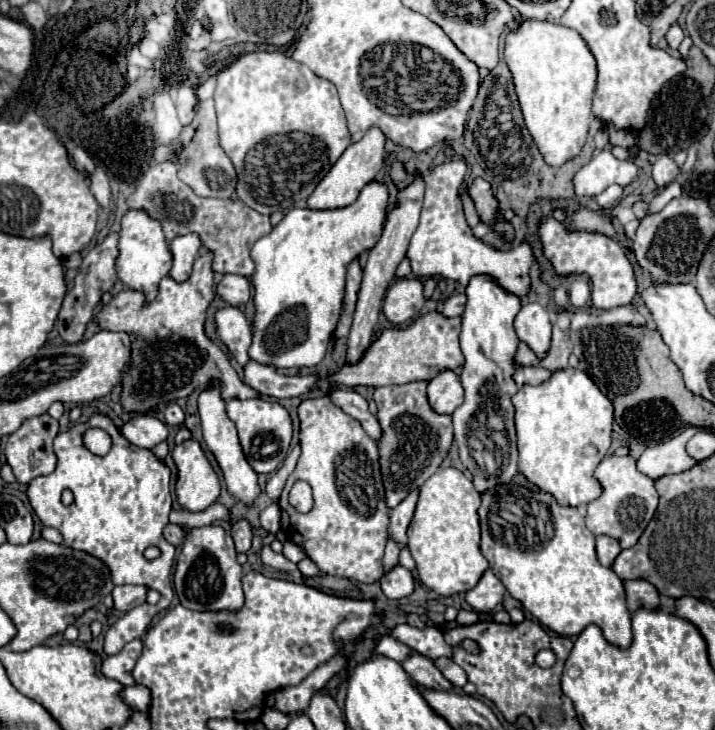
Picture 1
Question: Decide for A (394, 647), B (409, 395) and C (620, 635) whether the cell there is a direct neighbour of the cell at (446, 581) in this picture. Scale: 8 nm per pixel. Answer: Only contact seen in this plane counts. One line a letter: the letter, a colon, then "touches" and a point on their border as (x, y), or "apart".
A: apart
B: touches (425, 480)
C: touches (479, 533)

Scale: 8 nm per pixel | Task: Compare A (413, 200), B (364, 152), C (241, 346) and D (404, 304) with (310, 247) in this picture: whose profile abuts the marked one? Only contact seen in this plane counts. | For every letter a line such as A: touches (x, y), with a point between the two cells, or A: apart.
A: touches (378, 237)
B: touches (343, 206)
C: touches (251, 341)
D: apart

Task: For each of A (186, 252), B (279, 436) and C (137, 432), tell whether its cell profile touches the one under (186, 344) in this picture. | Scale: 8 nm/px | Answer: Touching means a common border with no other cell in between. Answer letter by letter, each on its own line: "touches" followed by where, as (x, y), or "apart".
A: touches (188, 277)
B: touches (243, 398)
C: touches (145, 414)

